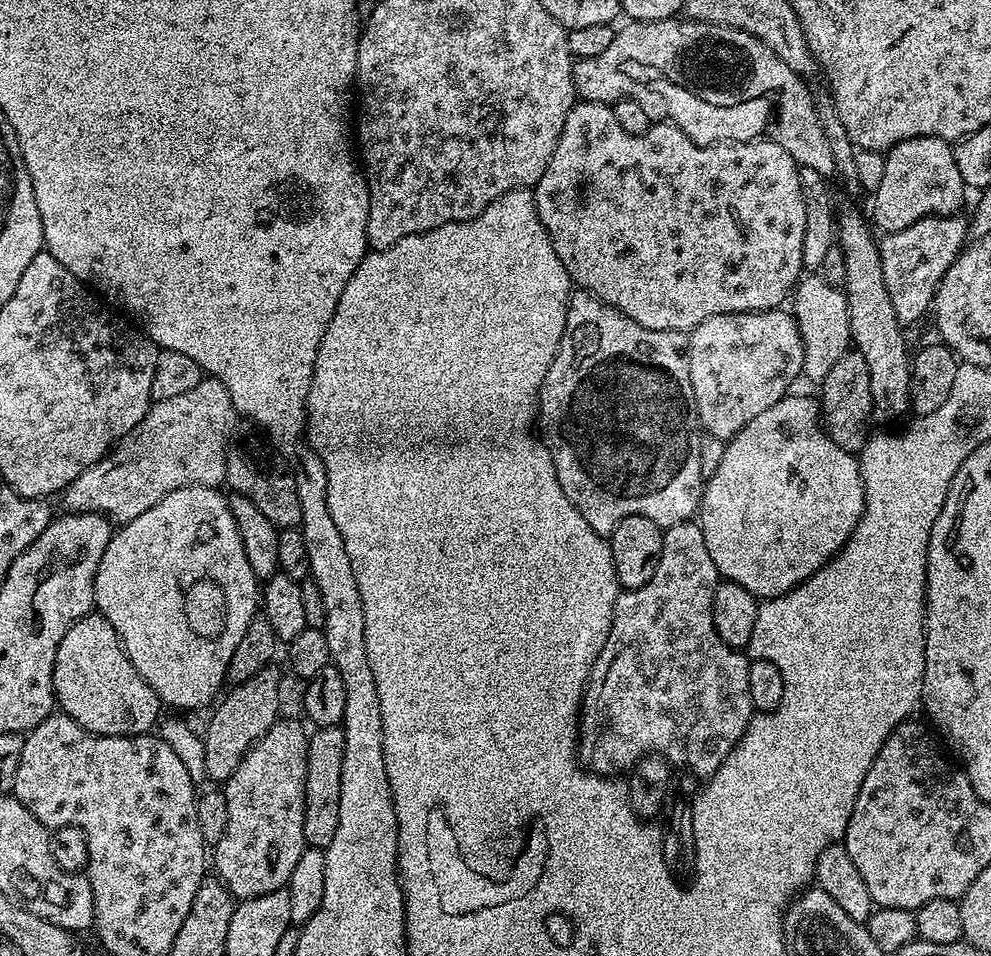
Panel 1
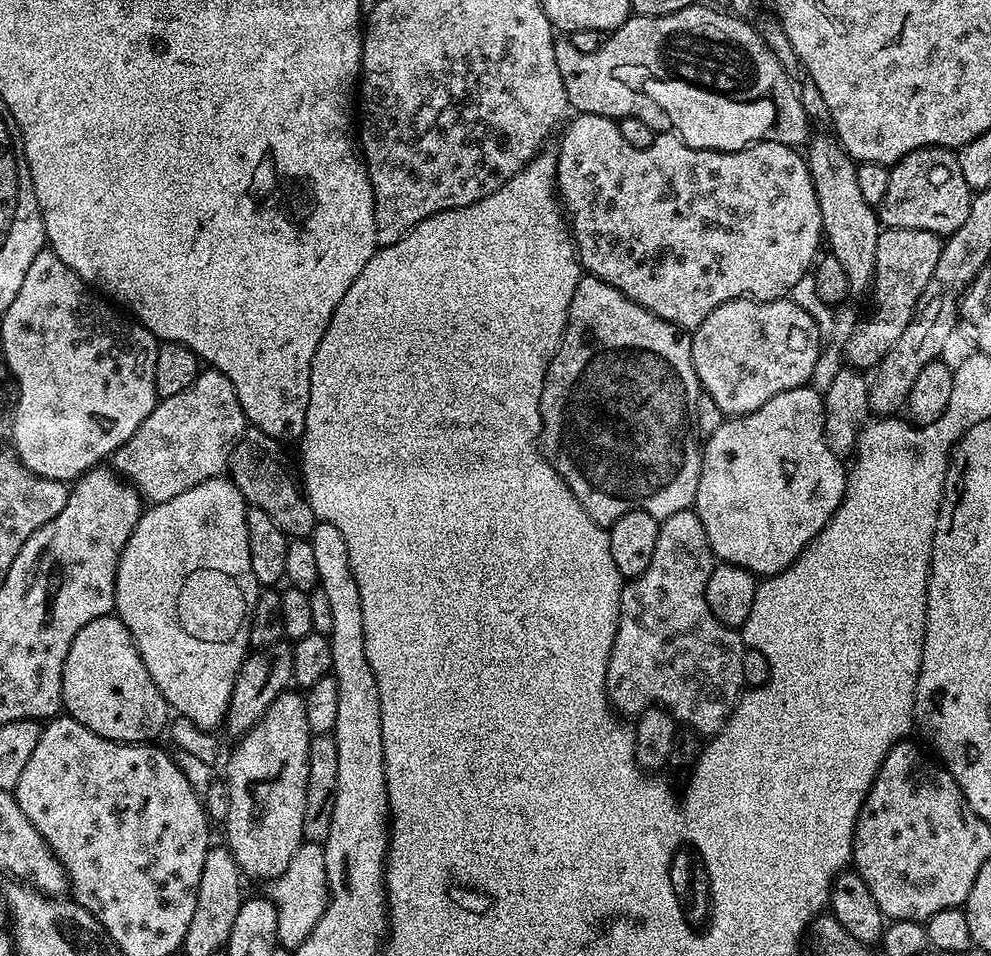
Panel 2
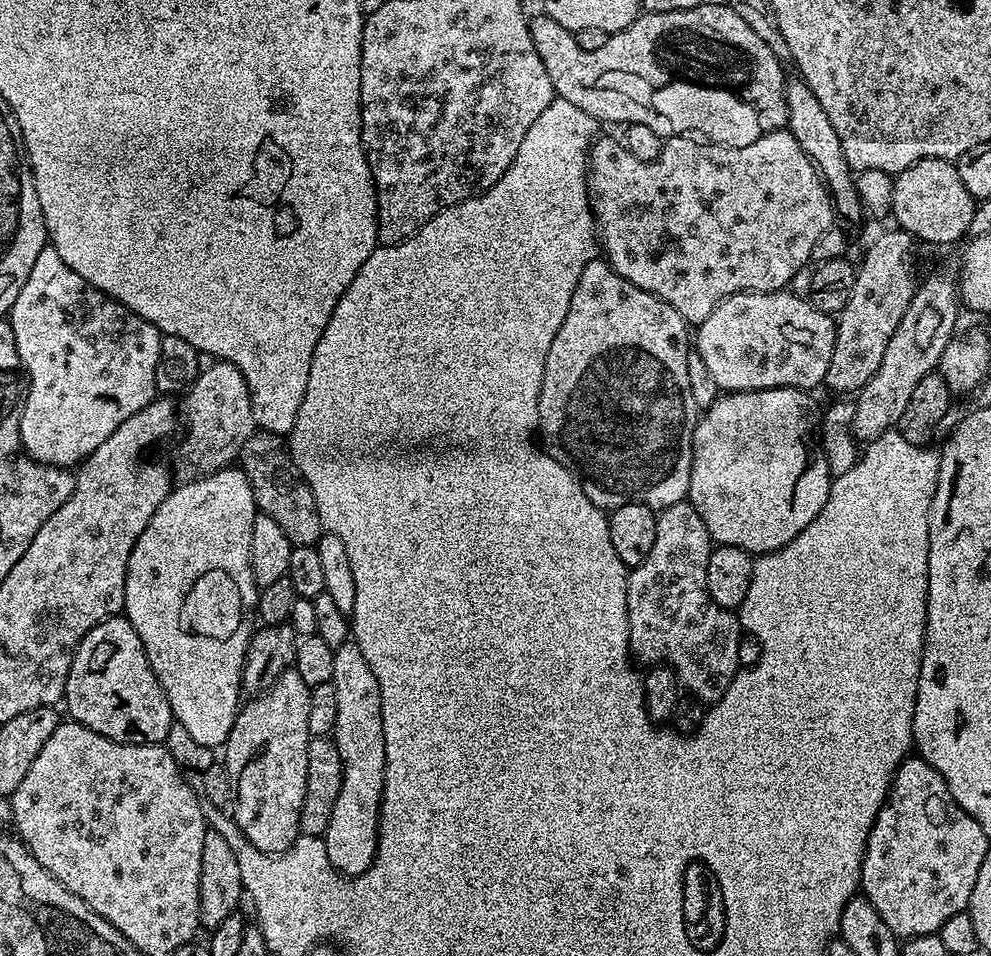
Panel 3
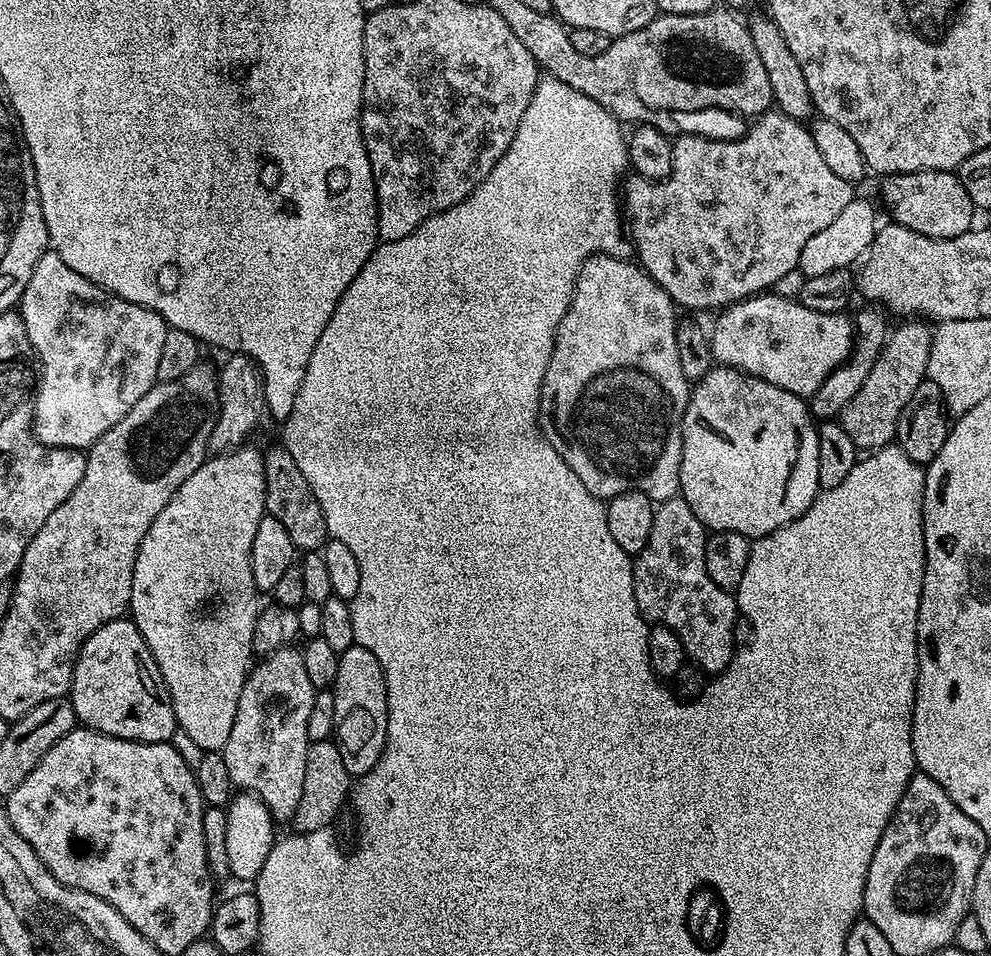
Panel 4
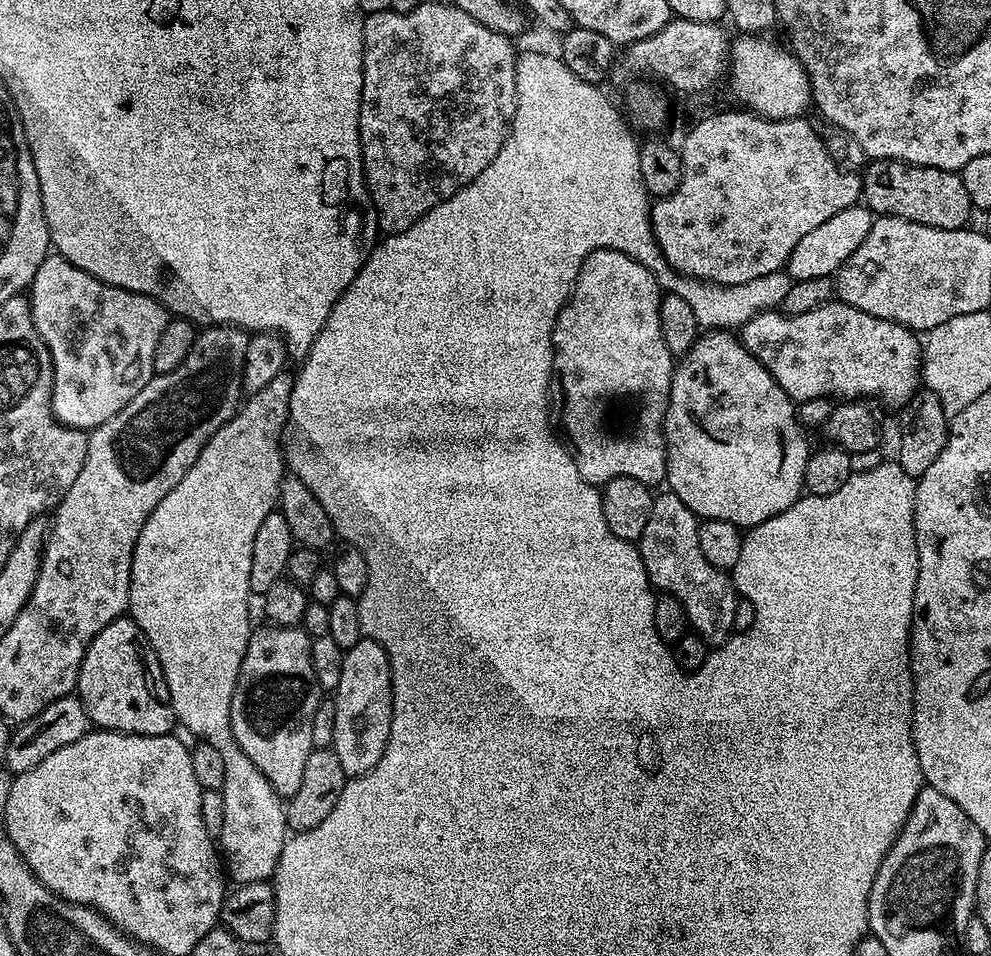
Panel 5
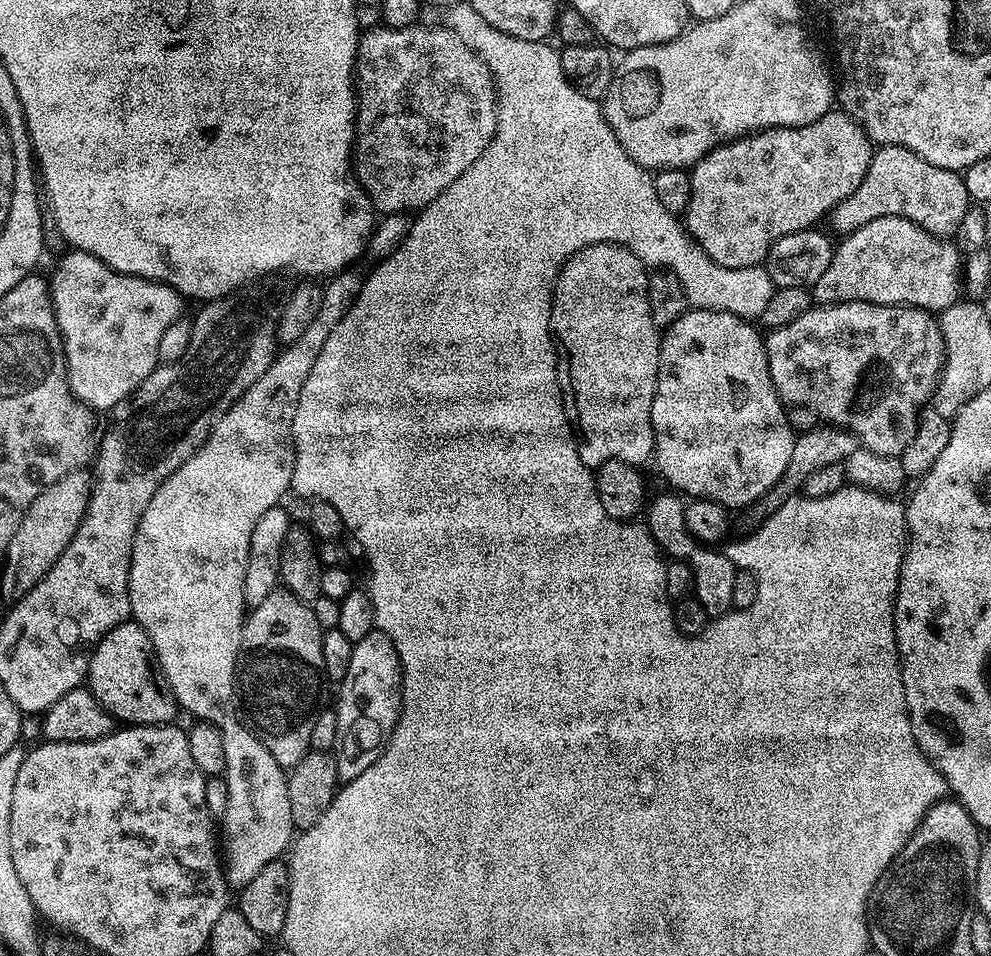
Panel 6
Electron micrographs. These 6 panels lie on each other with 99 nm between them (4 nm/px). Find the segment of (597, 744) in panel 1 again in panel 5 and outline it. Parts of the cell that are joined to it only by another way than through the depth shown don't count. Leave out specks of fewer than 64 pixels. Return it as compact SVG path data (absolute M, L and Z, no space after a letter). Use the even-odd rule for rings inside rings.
M664 490L661 496L659 493L653 499L650 518L646 522L646 530L642 530L638 547L648 581L651 582L653 589L678 598L678 602L684 608L691 631L698 633L709 646L719 646L726 643L729 636L733 635L734 610L738 593L732 583L731 575L725 569L710 566L710 562L702 558L702 550L698 546L699 529L700 520L686 506L686 502L682 502L682 498L675 496L672 491Z

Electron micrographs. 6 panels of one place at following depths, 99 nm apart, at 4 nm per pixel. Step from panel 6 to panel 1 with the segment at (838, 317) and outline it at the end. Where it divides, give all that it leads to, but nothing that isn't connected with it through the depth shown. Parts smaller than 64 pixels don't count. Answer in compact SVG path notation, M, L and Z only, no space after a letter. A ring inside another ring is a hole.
M771 308L768 312L735 312L734 314L714 314L710 318L706 318L706 322L702 322L697 328L691 329L688 338L688 347L686 355L688 357L688 365L690 366L690 386L694 386L694 402L696 403L696 415L698 424L704 432L714 434L719 440L725 442L731 440L734 434L738 434L738 430L742 430L742 426L746 426L746 422L751 422L753 418L758 418L758 414L762 414L762 410L770 410L770 406L774 406L774 402L778 402L783 396L789 395L792 383L796 379L800 380L803 370L803 354L804 346L802 334L799 332L799 326L791 311L781 310L780 308Z

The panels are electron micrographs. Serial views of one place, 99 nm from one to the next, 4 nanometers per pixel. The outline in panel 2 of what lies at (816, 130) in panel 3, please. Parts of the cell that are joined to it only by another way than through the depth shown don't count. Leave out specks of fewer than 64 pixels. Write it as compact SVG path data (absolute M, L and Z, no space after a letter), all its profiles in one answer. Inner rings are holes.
M813 135L806 145L808 173L814 182L814 194L818 198L818 210L822 210L822 226L827 251L842 266L842 271L850 281L850 293L853 297L869 291L876 269L878 238L882 231L877 209L866 202L866 197L858 186L857 161L835 135Z

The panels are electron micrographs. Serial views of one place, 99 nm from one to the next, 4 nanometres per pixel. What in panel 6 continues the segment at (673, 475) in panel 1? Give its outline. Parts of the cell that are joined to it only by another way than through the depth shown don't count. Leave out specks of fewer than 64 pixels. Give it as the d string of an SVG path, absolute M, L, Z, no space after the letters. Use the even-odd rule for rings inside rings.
M591 244L578 250L564 263L564 269L556 277L556 289L552 291L552 313L550 326L552 339L558 349L559 359L562 361L562 371L559 373L560 390L564 393L564 406L568 410L568 418L572 431L576 437L576 449L586 467L593 470L602 467L606 462L626 462L637 466L651 461L654 456L656 437L652 435L652 407L654 394L658 382L660 369L660 341L661 329L654 326L654 318L650 318L650 298L648 297L649 269L643 264L629 248L622 244Z

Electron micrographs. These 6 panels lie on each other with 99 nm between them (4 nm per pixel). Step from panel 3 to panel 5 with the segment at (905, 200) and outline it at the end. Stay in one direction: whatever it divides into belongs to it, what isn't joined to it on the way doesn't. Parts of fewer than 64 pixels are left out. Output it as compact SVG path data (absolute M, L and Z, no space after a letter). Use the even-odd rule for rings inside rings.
M873 160L867 166L869 168L862 172L862 204L876 216L897 216L910 222L918 222L922 226L954 230L965 227L969 223L968 219L974 215L970 194L966 194L966 186L957 173L917 164L904 164L900 160Z

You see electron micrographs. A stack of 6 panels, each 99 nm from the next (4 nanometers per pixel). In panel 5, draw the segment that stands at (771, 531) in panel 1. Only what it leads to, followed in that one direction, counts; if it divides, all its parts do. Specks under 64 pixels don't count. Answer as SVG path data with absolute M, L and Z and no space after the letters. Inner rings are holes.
M728 330L705 331L694 342L692 349L675 365L668 409L664 419L664 442L668 445L668 461L664 475L670 491L678 498L682 498L682 502L686 502L686 506L700 520L721 520L735 524L741 530L749 530L790 508L804 492L806 462L810 455L808 440L804 435L806 435L806 429L800 423L797 405L788 397L786 390L782 390L782 386L776 384L770 370L766 370L766 366L762 366L760 359L754 354L750 354L750 350L746 350L739 335Z

